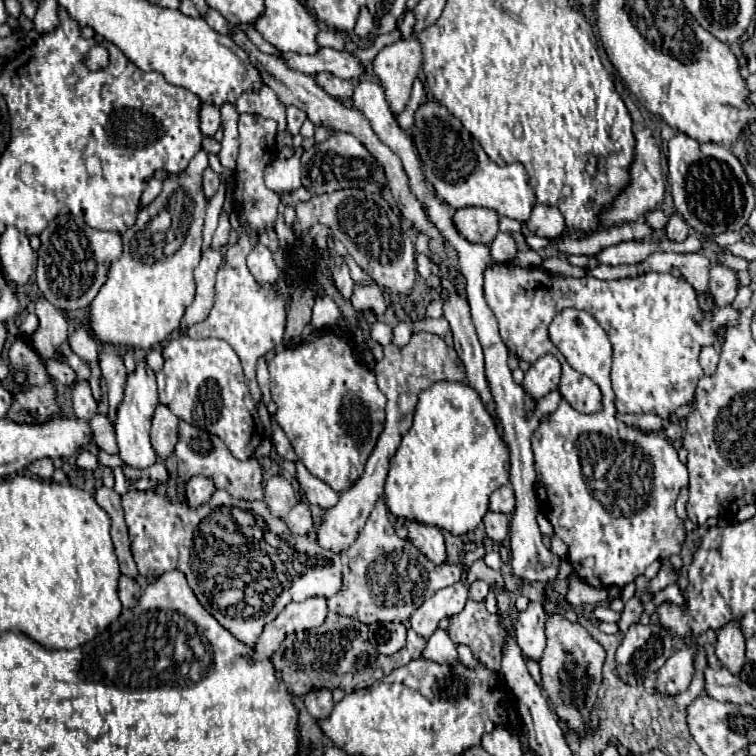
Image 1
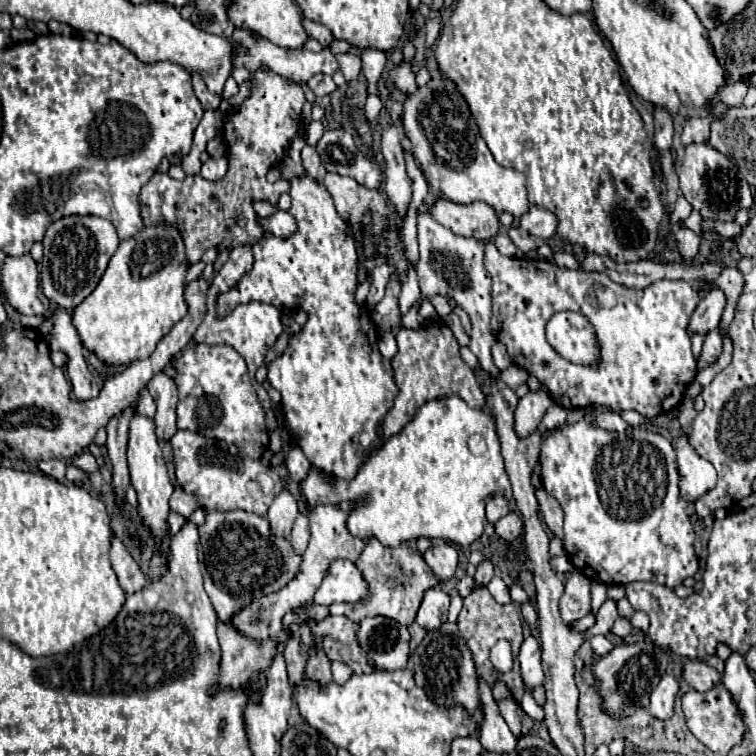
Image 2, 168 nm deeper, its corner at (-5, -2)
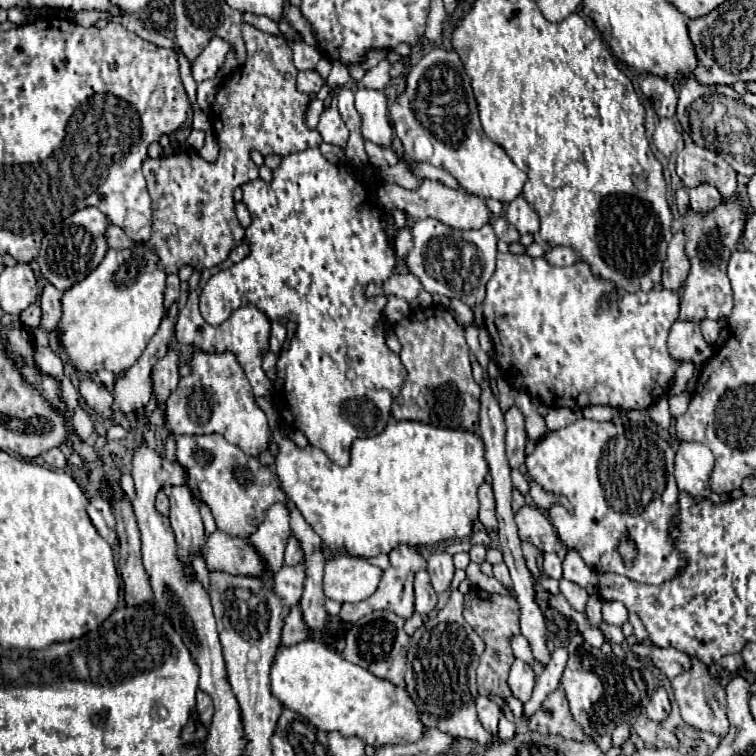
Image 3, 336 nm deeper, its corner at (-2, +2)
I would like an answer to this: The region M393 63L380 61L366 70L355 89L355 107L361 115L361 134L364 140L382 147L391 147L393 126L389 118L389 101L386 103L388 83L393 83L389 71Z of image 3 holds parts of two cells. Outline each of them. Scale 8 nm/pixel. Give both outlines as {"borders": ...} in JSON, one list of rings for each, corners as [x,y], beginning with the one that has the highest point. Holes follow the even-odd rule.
{"borders":[[[[388,59],[380,61],[372,69],[366,70],[366,73],[362,79],[360,79],[356,85],[357,88],[377,89],[388,91],[388,83],[393,83],[389,71],[391,71],[393,63],[390,63]]],[[[356,88],[355,107],[361,115],[364,140],[382,147],[391,147],[393,126],[389,118],[389,101],[385,90]]]]}

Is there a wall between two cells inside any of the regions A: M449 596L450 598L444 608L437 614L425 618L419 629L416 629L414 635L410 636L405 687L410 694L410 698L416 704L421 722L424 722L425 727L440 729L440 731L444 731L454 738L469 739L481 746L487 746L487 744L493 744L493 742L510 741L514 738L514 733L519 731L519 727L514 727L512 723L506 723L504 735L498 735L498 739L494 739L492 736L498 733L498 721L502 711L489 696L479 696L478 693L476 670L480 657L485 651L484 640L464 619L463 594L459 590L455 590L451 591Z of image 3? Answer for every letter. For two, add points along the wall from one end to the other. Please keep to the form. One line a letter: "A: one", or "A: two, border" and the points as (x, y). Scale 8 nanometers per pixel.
A: two, border (478, 695), (474, 701), (477, 718), (481, 725), (492, 735)

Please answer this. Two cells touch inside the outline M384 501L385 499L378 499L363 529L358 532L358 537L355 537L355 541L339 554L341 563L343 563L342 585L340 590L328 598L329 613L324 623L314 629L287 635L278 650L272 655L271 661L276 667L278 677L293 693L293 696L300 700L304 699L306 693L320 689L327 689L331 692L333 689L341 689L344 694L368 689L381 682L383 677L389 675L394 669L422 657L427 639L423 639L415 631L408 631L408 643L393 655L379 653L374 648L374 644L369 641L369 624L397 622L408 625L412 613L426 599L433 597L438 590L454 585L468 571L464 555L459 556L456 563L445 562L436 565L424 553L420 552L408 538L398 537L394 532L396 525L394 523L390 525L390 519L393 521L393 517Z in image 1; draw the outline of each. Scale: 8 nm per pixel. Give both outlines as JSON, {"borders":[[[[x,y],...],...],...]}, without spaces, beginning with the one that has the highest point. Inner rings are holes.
{"borders":[[[[378,499],[358,537],[339,554],[343,563],[342,585],[328,598],[329,612],[354,617],[366,624],[397,622],[408,625],[412,613],[433,597],[440,589],[454,585],[468,571],[464,555],[456,563],[436,565],[407,539],[401,539],[394,532],[392,514],[385,499]]],[[[329,612],[319,627],[287,635],[271,661],[278,677],[293,696],[303,700],[306,693],[314,690],[327,689],[332,692],[333,689],[341,689],[344,694],[350,694],[368,689],[381,682],[394,669],[422,657],[426,645],[427,639],[415,631],[408,631],[408,643],[393,655],[384,655],[369,641],[369,624],[354,617]]]]}

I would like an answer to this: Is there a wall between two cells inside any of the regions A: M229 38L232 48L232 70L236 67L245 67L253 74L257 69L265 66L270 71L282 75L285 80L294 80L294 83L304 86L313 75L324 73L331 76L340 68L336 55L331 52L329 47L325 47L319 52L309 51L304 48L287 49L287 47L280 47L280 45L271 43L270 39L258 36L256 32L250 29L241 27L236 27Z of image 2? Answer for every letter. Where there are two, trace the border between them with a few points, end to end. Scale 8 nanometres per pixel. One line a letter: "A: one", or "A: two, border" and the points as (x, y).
A: one

